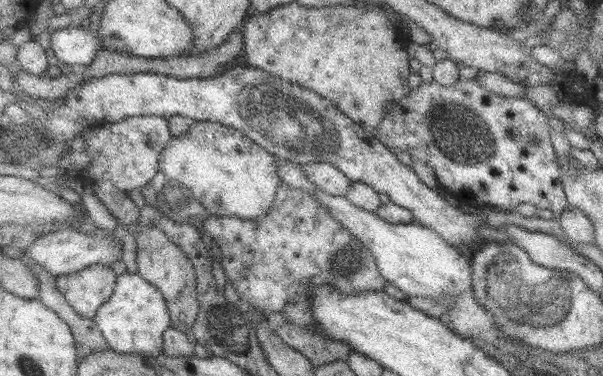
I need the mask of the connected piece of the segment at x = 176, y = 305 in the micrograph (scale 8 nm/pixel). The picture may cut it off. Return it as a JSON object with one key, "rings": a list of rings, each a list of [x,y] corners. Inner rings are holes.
{"rings":[[[139,223],[137,227],[140,232],[136,238],[138,254],[136,273],[144,277],[150,284],[156,285],[164,294],[172,317],[172,327],[182,333],[188,333],[193,329],[199,315],[197,276],[193,261],[189,260],[185,251],[175,241],[171,241],[161,228],[143,226]]]}

